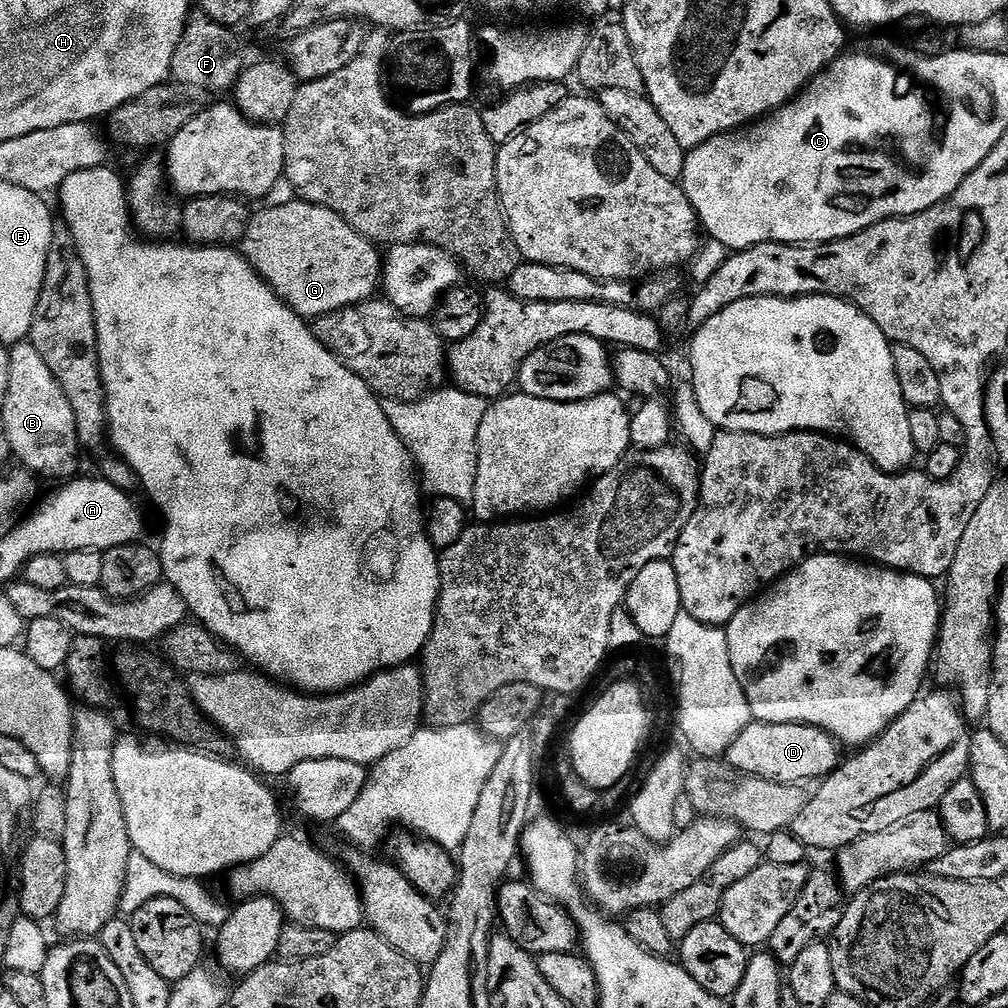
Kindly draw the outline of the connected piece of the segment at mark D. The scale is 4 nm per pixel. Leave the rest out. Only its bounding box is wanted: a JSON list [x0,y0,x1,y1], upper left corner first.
[726,722,842,784]

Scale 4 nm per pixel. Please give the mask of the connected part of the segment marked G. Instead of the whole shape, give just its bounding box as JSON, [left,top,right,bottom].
[238,199,382,322]

